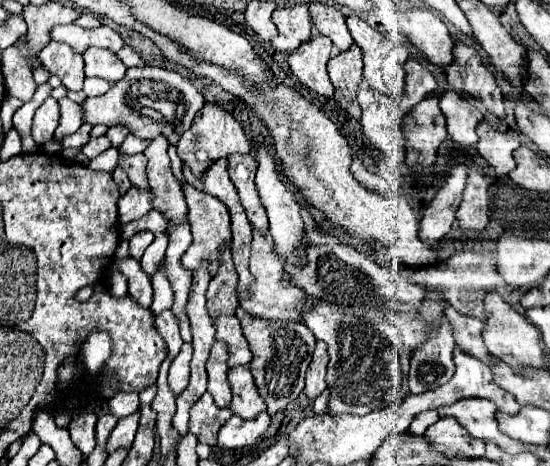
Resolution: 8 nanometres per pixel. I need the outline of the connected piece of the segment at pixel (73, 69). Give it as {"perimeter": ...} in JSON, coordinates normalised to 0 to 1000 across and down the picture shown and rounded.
{"perimeter":[[[89,90],[71,112],[75,137],[93,155],[104,159],[115,172],[115,185],[122,193],[147,193],[155,155],[151,155],[151,129],[147,116],[129,107],[115,90]]]}

